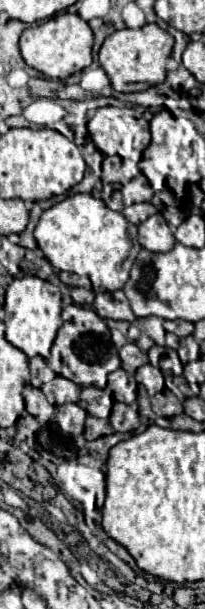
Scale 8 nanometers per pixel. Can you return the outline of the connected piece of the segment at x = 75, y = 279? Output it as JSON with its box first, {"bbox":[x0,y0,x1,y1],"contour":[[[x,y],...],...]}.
{"bbox":[59,272,91,288],"contour":[[[59,272],[59,278],[63,284],[67,284],[69,288],[73,286],[83,286],[83,288],[91,288],[91,282],[85,276],[77,276],[73,272]]]}

